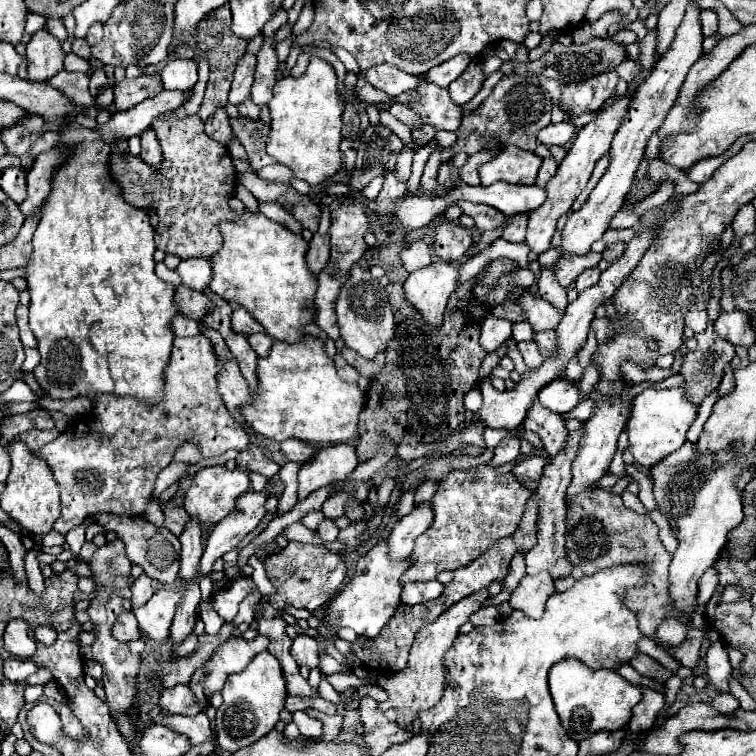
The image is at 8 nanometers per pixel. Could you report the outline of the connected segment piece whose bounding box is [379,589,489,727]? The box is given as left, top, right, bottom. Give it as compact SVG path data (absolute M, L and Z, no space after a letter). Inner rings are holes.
M487 589L483 591L477 591L475 595L469 595L467 599L461 599L459 603L451 605L443 615L439 615L431 625L425 625L421 627L421 631L415 635L415 641L413 641L413 647L411 647L411 653L409 653L409 663L405 667L405 671L399 671L399 673L391 673L391 675L383 675L379 679L379 685L389 693L389 701L387 703L379 703L379 707L385 711L389 707L395 707L395 709L401 709L399 711L399 717L397 717L397 723L401 727L411 727L413 725L413 719L419 717L419 711L423 709L429 709L433 707L441 697L443 697L443 691L445 691L445 677L447 677L447 667L443 663L447 651L451 649L453 641L457 639L457 633L459 633L459 627L463 623L469 621L469 617L481 609L483 601L489 599L489 593Z

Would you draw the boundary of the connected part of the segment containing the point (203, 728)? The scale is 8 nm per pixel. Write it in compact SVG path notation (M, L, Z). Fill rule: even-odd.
M159 707L151 709L149 715L151 715L153 723L163 723L177 733L187 735L193 745L201 745L201 743L207 743L207 741L215 743L215 737L211 735L211 725L209 725L209 719L207 719L205 713L199 713L199 715L193 715L193 717L185 717L185 715L161 717L159 713L161 713Z

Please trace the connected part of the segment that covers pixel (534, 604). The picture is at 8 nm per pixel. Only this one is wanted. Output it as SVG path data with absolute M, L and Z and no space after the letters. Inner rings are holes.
M545 571L539 575L525 575L521 579L519 587L513 591L509 603L513 605L513 609L521 609L529 617L539 619L543 615L545 603L553 591L555 591L553 579Z

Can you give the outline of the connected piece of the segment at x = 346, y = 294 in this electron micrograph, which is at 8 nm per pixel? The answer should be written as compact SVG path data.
M357 263L351 267L349 277L341 287L341 295L337 301L337 323L341 329L341 337L345 339L345 345L355 349L359 355L367 359L375 357L377 351L385 349L387 341L393 337L395 321L393 321L389 297L385 289L377 283L377 279L373 281L371 273Z

